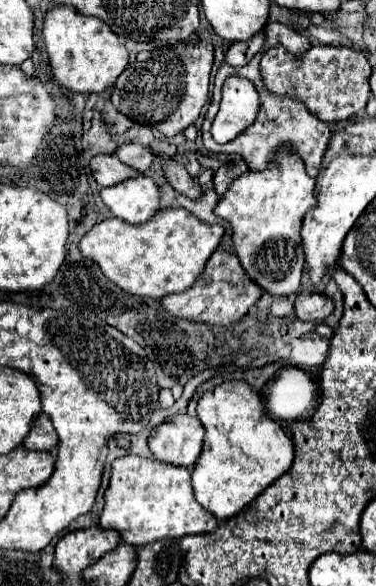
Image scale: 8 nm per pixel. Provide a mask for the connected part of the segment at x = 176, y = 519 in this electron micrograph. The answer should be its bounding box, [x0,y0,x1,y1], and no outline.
[101,455,217,547]

